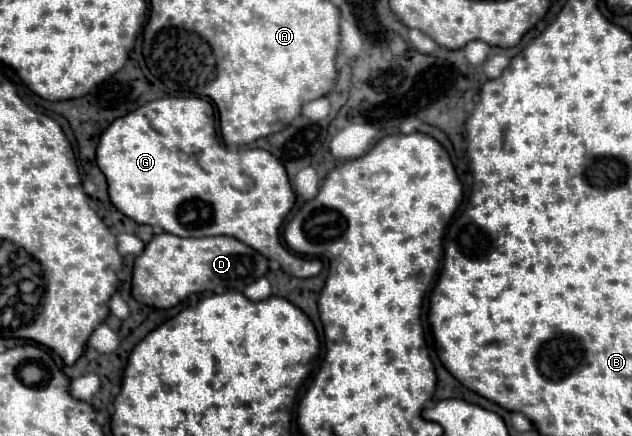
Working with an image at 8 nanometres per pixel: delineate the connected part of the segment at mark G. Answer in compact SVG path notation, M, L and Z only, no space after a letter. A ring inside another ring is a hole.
M193 95L168 96L153 100L127 116L121 116L109 124L101 134L97 146L97 166L107 178L109 200L127 218L159 226L175 236L231 236L251 246L267 260L281 264L281 270L295 278L317 276L323 268L317 258L303 258L283 248L279 240L279 228L293 208L295 194L291 190L285 168L267 150L242 148L230 152L215 131L213 106L202 97Z

